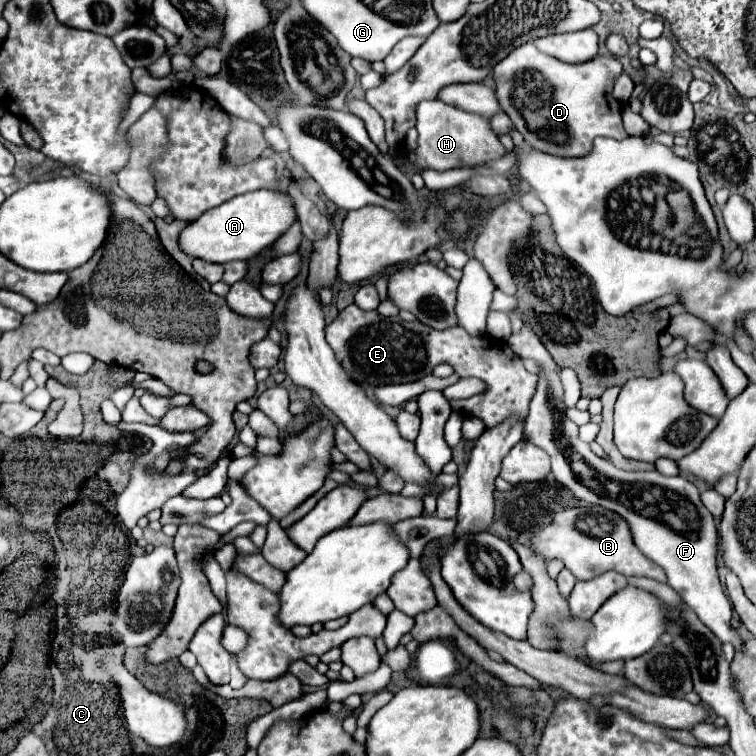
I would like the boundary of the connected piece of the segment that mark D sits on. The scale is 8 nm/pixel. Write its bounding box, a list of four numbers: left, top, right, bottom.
[494,42,628,158]

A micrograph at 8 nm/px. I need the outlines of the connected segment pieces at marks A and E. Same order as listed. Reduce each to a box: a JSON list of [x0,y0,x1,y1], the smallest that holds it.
[[180,190,298,264],[324,304,538,428]]

